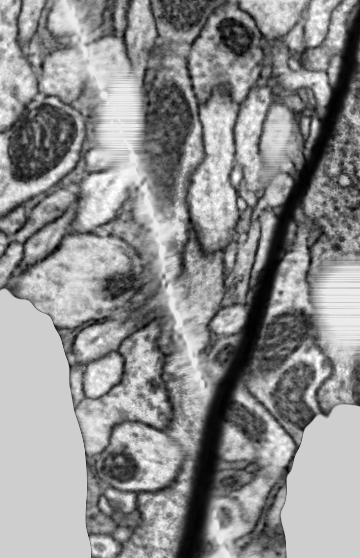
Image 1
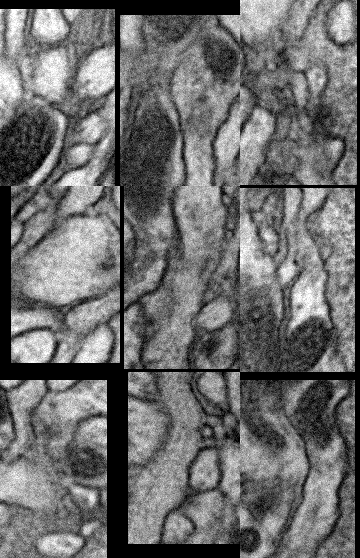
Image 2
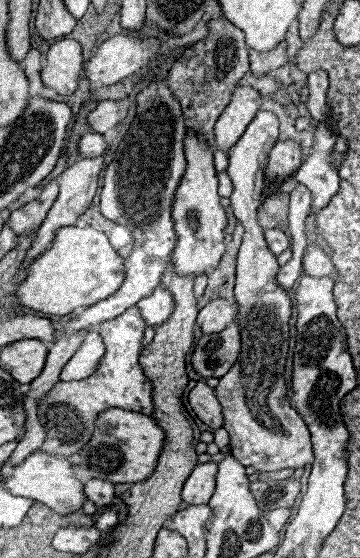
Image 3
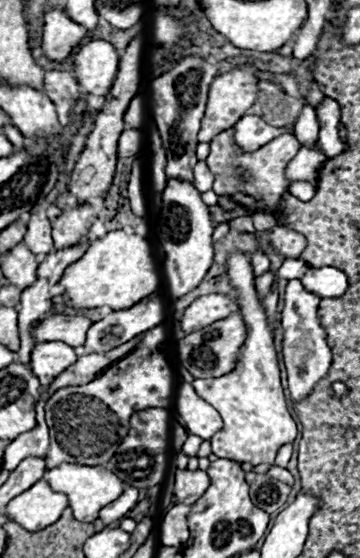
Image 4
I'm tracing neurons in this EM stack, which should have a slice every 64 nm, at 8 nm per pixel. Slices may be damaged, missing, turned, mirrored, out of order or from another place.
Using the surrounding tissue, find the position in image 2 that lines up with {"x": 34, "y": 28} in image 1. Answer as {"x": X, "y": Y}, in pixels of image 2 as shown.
{"x": 21, "y": 28}

